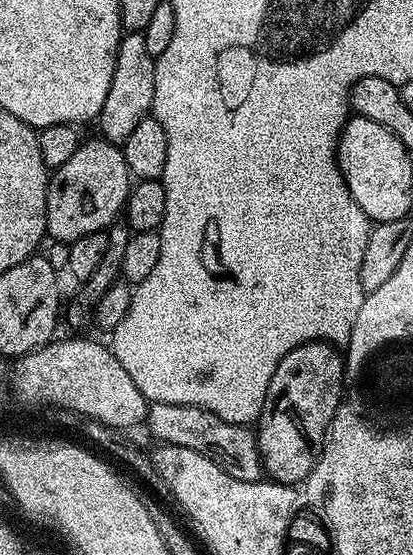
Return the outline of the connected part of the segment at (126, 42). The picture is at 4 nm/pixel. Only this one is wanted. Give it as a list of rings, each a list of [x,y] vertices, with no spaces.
[[[141,31],[123,34],[118,52],[116,53],[116,69],[112,73],[112,85],[108,88],[108,98],[104,101],[104,109],[99,113],[96,126],[99,127],[101,138],[119,145],[125,143],[126,138],[144,121],[154,110],[154,94],[156,93],[156,73],[154,72],[155,56],[148,53],[148,45],[144,42]]]

